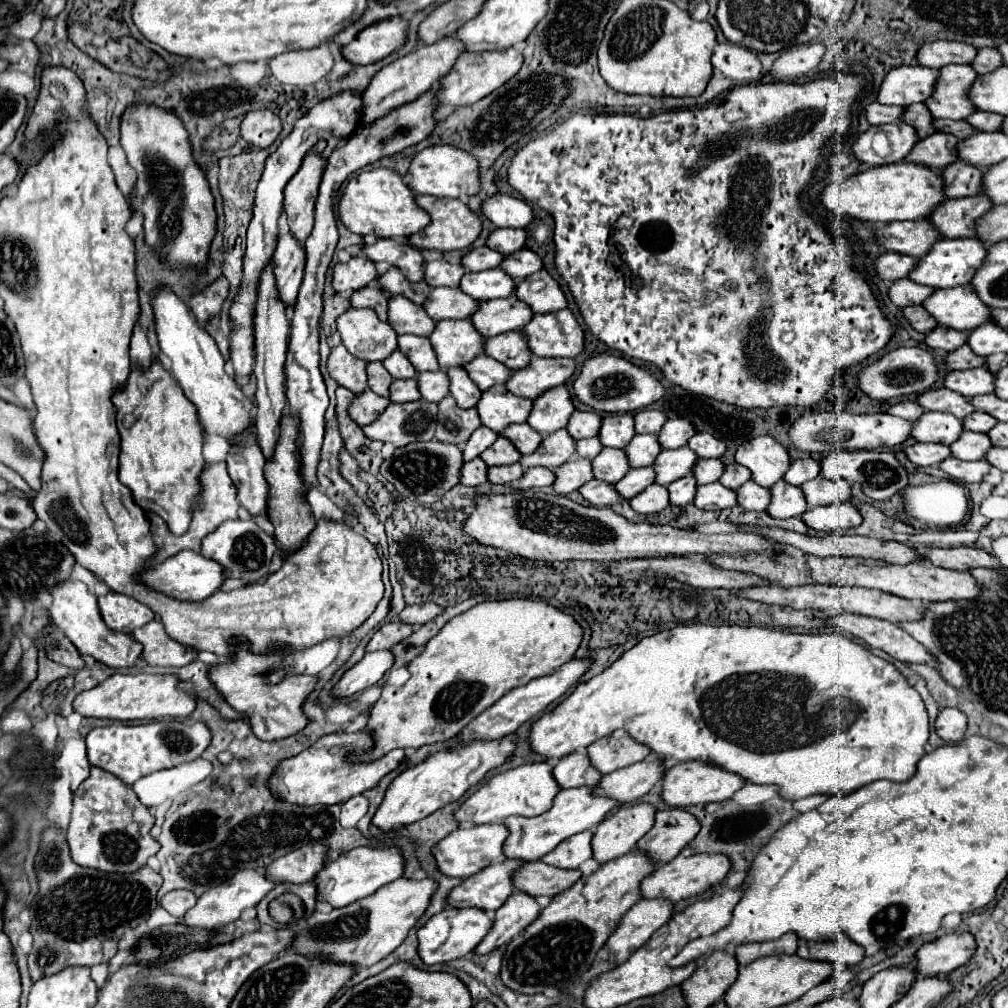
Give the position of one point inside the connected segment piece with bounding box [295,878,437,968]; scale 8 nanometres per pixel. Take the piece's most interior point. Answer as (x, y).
(362, 934)

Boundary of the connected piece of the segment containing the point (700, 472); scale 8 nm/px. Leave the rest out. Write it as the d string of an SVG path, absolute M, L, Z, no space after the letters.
M709 458L709 460L697 460L697 464L691 468L691 474L697 484L709 484L717 482L723 472L723 464L719 458Z

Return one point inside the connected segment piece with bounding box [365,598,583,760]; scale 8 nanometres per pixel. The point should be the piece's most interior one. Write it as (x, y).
(480, 655)

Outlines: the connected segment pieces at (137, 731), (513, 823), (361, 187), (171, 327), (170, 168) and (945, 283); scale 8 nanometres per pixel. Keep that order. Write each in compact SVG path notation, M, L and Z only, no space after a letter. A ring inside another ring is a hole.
M161 720L149 724L109 724L101 728L93 728L85 742L87 742L87 756L93 766L99 766L111 774L115 774L125 784L133 784L141 776L151 772L173 768L181 762L191 762L203 754L209 746L211 732L205 728L203 722L181 722L181 720Z
M581 786L581 788L569 788L569 790L561 790L555 796L553 808L533 816L533 818L525 818L525 816L509 816L505 820L505 826L509 828L509 838L505 842L505 856L507 858L523 858L523 860L539 860L541 856L545 856L547 852L555 850L563 840L567 840L573 834L585 832L589 828L595 830L595 826L615 808L619 808L619 802L613 798L605 798L605 796L597 796L593 786Z
M373 168L369 172L361 172L355 178L349 178L345 190L337 204L341 222L355 234L375 234L379 238L393 238L393 236L411 236L421 232L429 224L429 214L423 208L417 208L415 194L411 188L401 180L395 170L389 168Z
M159 286L157 294L151 298L151 306L155 314L155 332L159 338L159 348L171 358L173 374L177 376L187 400L193 402L193 406L197 408L205 432L221 434L231 442L231 438L241 434L251 424L253 404L247 396L241 394L233 376L225 372L225 360L215 340L195 320L187 304L169 286Z
M135 106L133 110L125 112L121 122L121 146L127 154L129 166L137 170L137 196L133 204L143 212L145 216L145 240L149 246L155 248L157 254L161 254L171 264L193 264L193 266L205 266L209 244L215 236L215 206L213 206L213 194L209 190L207 178L203 170L197 166L197 162L191 156L191 144L189 134L183 128L181 120L159 106Z
M941 238L933 248L927 252L925 258L917 258L915 268L909 272L909 278L915 280L917 284L931 286L931 288L953 288L953 286L963 286L969 284L977 268L981 266L981 260L985 258L985 248L981 240L977 238Z

